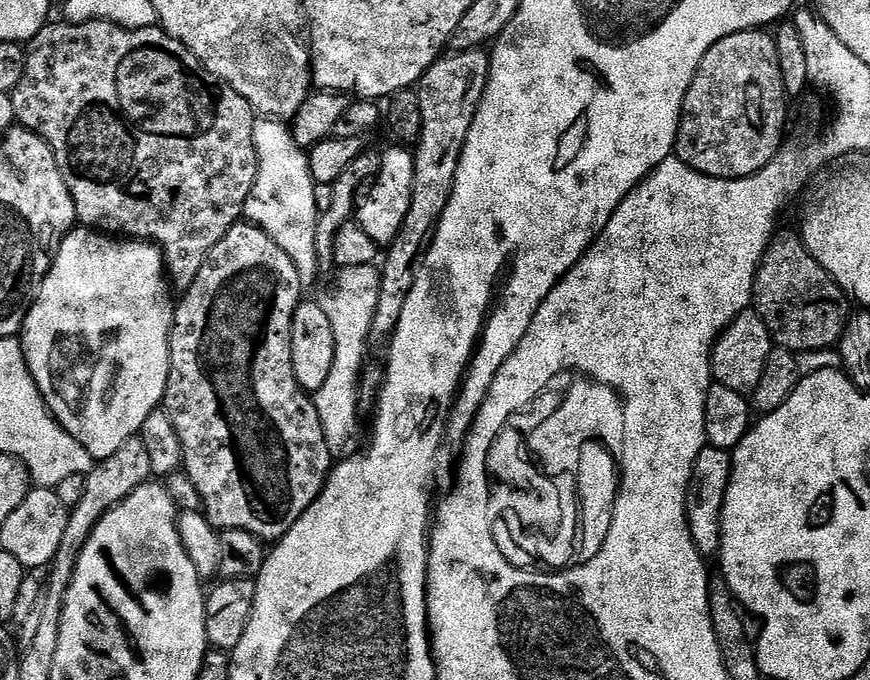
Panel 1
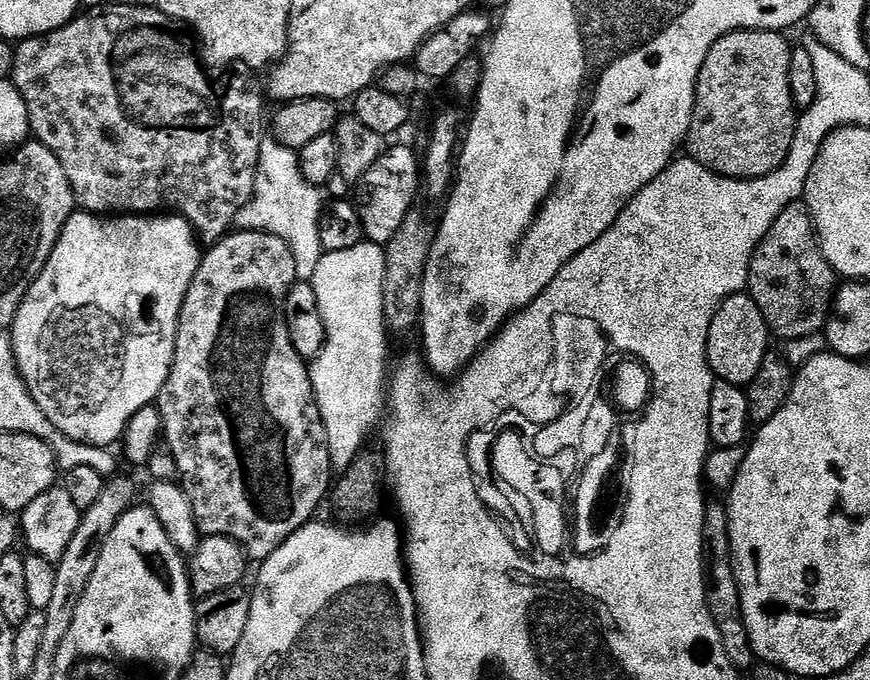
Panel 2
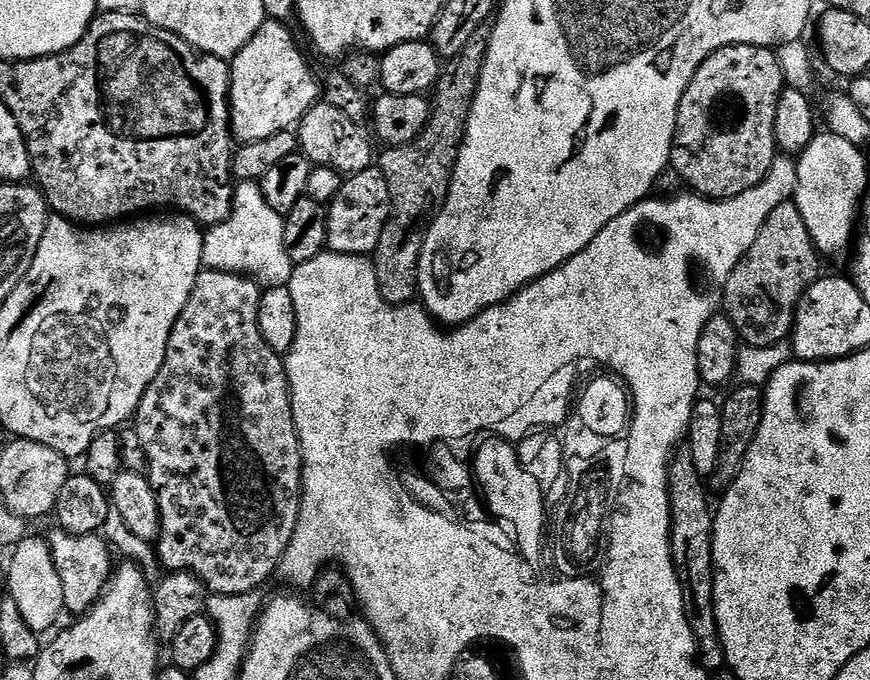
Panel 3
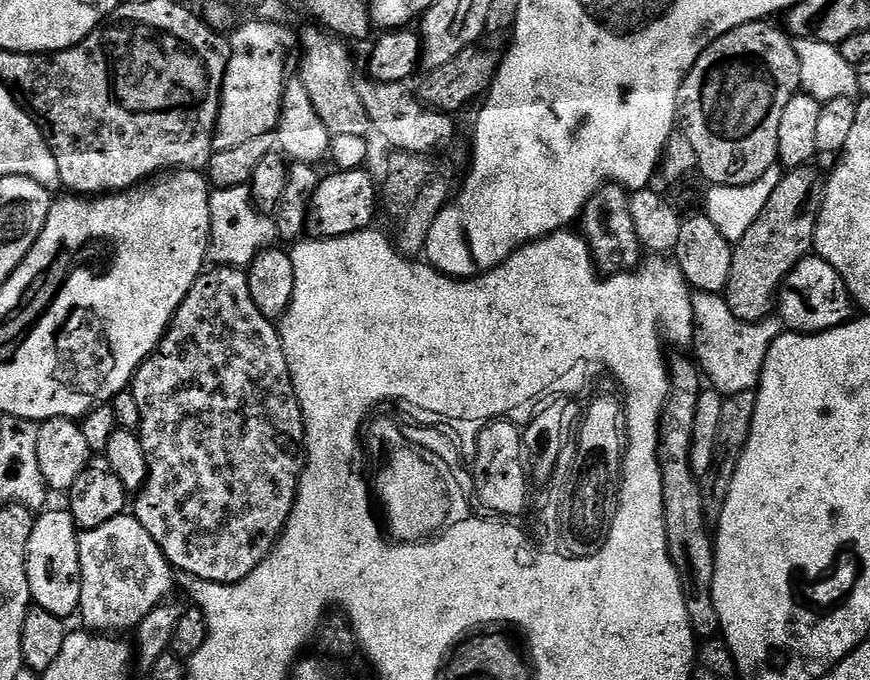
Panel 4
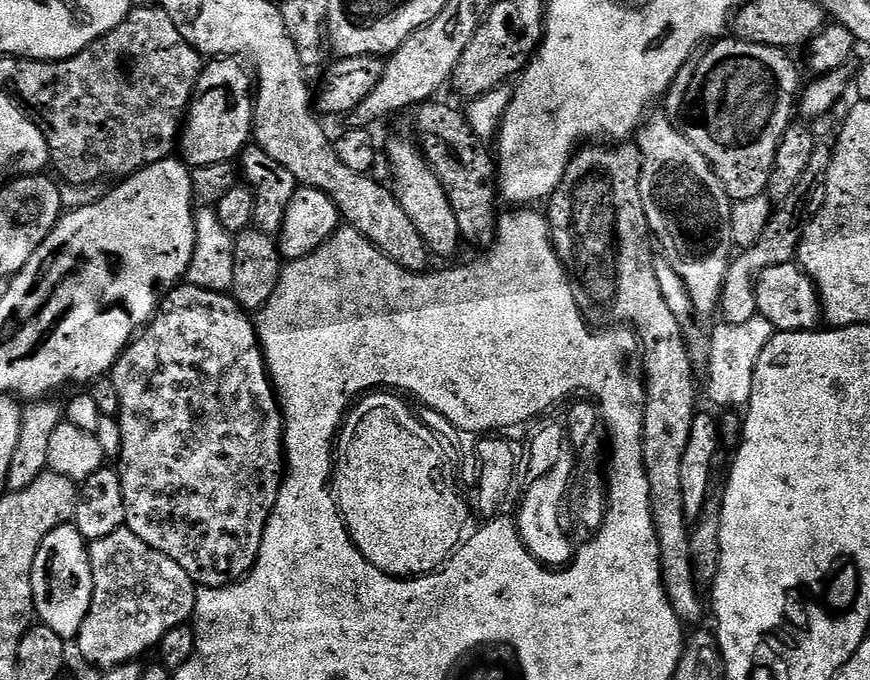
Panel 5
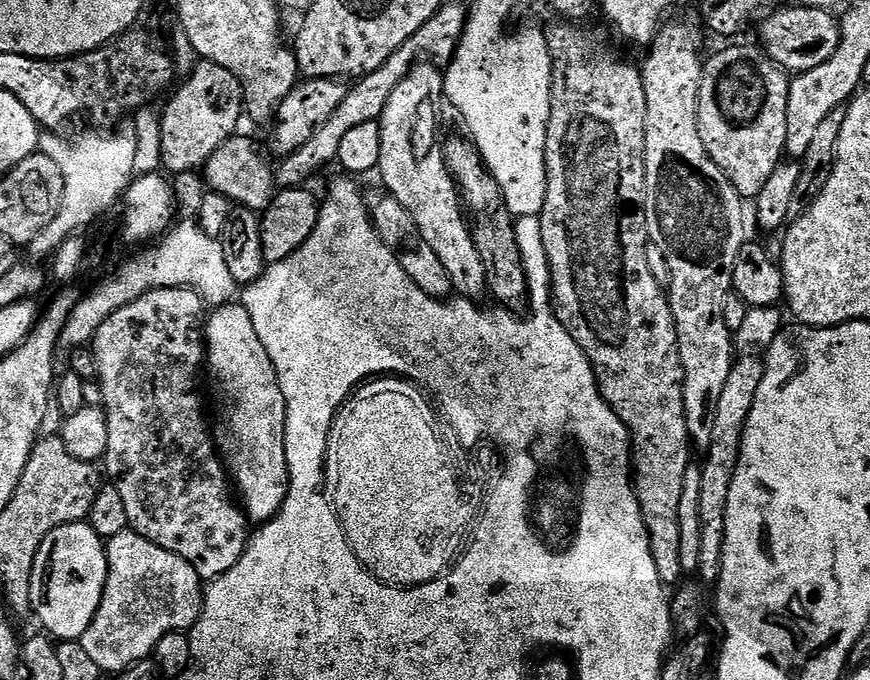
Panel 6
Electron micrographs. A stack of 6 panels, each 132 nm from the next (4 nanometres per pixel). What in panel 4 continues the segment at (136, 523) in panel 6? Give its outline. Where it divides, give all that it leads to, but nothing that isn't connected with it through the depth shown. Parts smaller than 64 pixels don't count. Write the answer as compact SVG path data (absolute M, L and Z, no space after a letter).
M202 274L194 282L182 306L178 306L174 318L168 324L168 329L160 340L160 347L144 359L130 385L132 400L136 403L137 414L140 415L138 435L148 463L148 476L145 478L144 487L136 496L138 498L134 515L138 522L142 522L142 526L146 526L146 534L150 534L154 542L158 542L162 554L177 573L185 572L185 577L215 584L237 584L272 553L272 548L283 534L286 522L290 518L296 501L298 477L302 471L304 419L298 406L298 398L294 394L277 325L266 319L248 302L234 305L232 316L224 316L224 296L220 293L224 284L218 277L208 275Z

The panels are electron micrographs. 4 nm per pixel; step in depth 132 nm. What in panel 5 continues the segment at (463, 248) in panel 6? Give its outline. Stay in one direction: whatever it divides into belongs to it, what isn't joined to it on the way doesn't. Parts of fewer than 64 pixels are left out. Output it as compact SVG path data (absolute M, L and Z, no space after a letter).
M392 140L388 144L388 160L396 175L396 201L406 210L406 214L410 214L414 226L418 226L418 234L422 234L422 238L428 243L428 251L433 257L452 256L462 245L458 218L432 165L413 141L412 144L408 140Z

